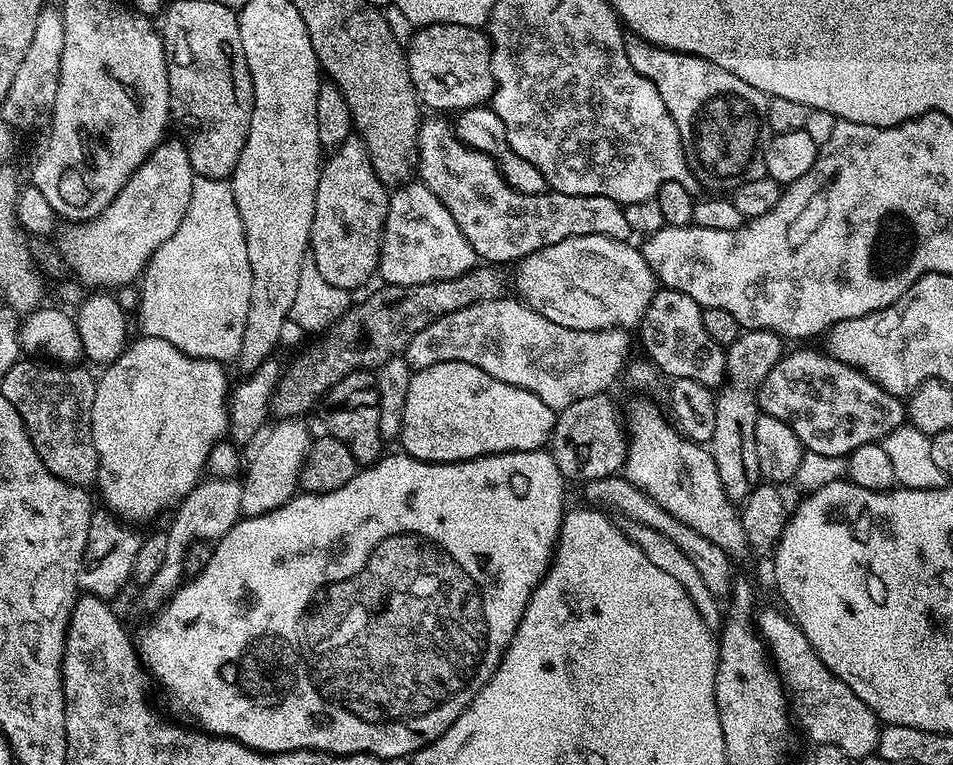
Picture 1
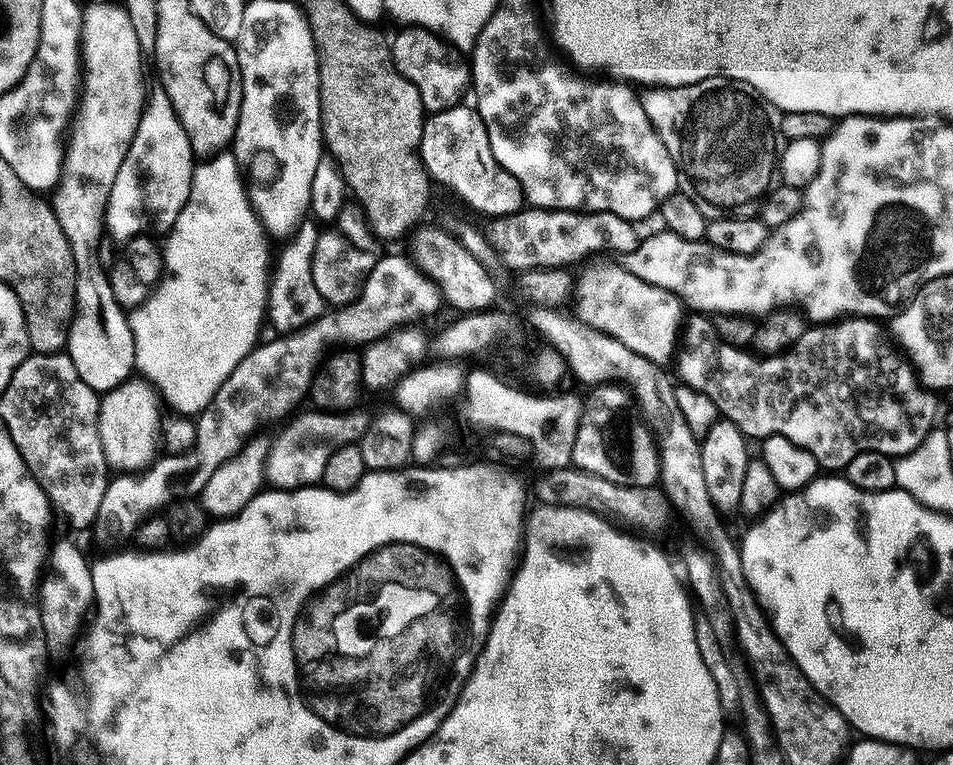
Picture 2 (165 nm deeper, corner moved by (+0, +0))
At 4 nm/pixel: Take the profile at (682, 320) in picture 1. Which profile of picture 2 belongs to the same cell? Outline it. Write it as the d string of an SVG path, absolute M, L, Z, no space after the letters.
M707 315L693 317L686 328L686 344L683 343L678 354L679 379L706 394L706 398L714 402L717 413L734 422L746 438L756 439L756 442L764 441L767 436L790 438L794 446L810 450L821 469L842 470L850 458L858 458L863 452L877 452L893 458L910 454L937 423L937 393L920 383L916 369L898 351L889 333L876 325L879 323L875 319L837 318L820 322L808 327L793 348L763 356L748 348L723 343L716 335L715 323Z

